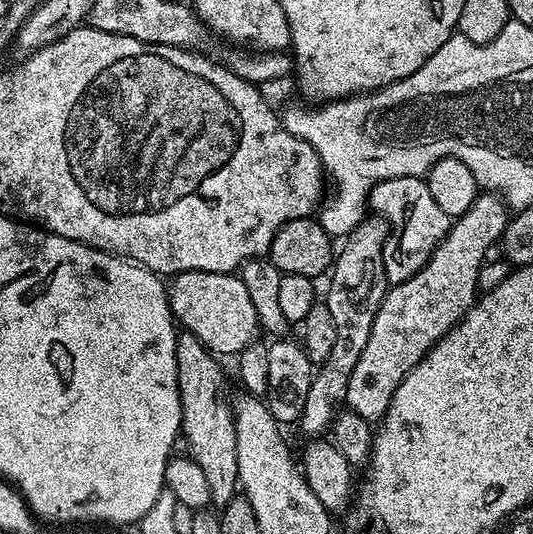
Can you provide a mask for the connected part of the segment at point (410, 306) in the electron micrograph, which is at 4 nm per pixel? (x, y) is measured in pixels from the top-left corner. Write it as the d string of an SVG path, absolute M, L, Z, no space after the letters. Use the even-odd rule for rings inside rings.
M481 191L476 197L474 206L466 210L466 214L455 217L444 241L436 247L434 254L410 278L406 278L401 284L389 287L384 295L382 306L374 318L374 326L370 330L370 338L366 341L366 350L362 350L362 358L358 358L358 366L354 366L354 374L350 374L350 382L346 390L346 404L349 409L356 412L364 420L379 422L388 413L388 407L392 401L394 390L406 378L406 374L427 352L437 344L451 328L456 325L472 308L478 299L478 270L485 260L489 259L492 247L501 243L504 231L510 219L510 209L503 200L494 192Z

